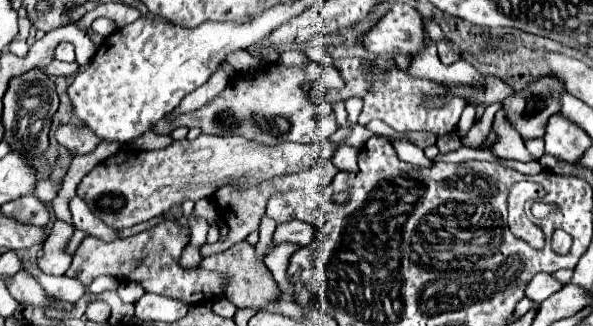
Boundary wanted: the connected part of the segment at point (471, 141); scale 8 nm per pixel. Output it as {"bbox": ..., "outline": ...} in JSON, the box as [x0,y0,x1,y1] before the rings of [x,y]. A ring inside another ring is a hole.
{"bbox":[459,102,502,149],"outline":[[[502,102],[498,104],[490,104],[484,112],[480,122],[474,124],[466,136],[459,136],[465,147],[477,149],[485,141],[490,133],[492,123],[494,122],[494,114],[502,108]]]}

